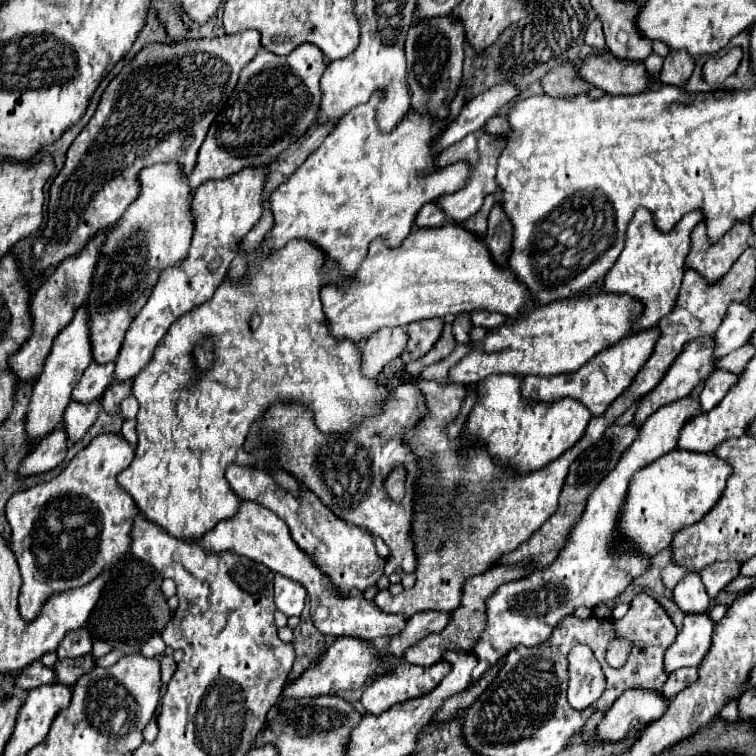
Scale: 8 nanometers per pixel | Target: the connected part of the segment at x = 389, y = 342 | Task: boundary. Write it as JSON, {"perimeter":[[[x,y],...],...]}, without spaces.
{"perimeter":[[[384,327],[368,337],[362,345],[362,373],[370,379],[382,373],[384,365],[400,357],[408,341],[404,327]]]}

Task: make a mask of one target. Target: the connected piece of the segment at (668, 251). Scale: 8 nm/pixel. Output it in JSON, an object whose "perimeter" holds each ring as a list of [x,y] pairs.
{"perimeter":[[[638,209],[632,223],[628,225],[624,237],[624,251],[620,253],[614,267],[602,281],[604,293],[622,293],[642,303],[640,319],[636,321],[638,329],[656,327],[656,323],[672,311],[676,305],[678,289],[684,275],[684,259],[690,249],[690,233],[700,223],[700,211],[692,211],[682,217],[682,221],[670,231],[660,233],[652,227],[652,215],[646,209]]]}

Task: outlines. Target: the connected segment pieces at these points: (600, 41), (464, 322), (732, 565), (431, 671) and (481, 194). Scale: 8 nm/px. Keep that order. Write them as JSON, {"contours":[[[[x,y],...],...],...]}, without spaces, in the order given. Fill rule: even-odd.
{"contours":[[[[594,19],[594,21],[592,21],[592,25],[588,27],[588,31],[586,31],[586,43],[588,43],[590,47],[598,49],[598,51],[602,51],[602,49],[606,47],[606,43],[604,43],[604,33],[602,33],[602,23],[600,23],[600,19]]],[[[458,313],[456,319],[452,321],[452,333],[460,345],[470,343],[470,335],[468,335],[470,327],[472,327],[472,323],[468,319],[468,313]]],[[[737,561],[715,562],[700,573],[702,582],[710,598],[717,594],[740,574],[740,564]]],[[[438,661],[432,667],[416,665],[398,665],[392,673],[378,677],[362,693],[362,705],[368,713],[380,715],[396,703],[404,703],[414,697],[428,695],[440,685],[452,667],[448,661]]],[[[478,129],[476,133],[466,135],[462,141],[454,143],[452,147],[448,147],[446,151],[442,151],[434,159],[434,167],[446,167],[446,165],[452,165],[456,161],[468,161],[470,167],[472,167],[472,175],[470,175],[468,183],[462,189],[458,189],[456,193],[442,195],[440,199],[436,199],[436,205],[446,213],[448,219],[452,219],[454,223],[462,223],[464,219],[472,217],[482,207],[486,195],[492,195],[492,193],[498,191],[498,185],[496,185],[494,177],[496,177],[496,163],[498,163],[498,157],[502,153],[502,147],[504,147],[502,141],[496,141],[492,135],[488,135],[482,129]]]]}

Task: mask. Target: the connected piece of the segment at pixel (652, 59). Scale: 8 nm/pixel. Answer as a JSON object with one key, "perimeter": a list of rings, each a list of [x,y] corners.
{"perimeter":[[[650,55],[646,61],[644,61],[644,65],[646,65],[646,73],[654,79],[654,77],[658,77],[658,71],[662,69],[662,57],[658,57],[658,55]]]}

